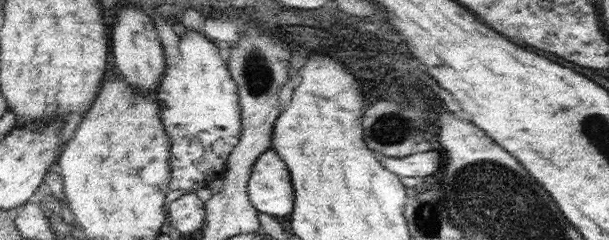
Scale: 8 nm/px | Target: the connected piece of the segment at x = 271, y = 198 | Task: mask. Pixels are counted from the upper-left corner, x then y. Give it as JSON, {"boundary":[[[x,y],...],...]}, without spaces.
{"boundary":[[[274,148],[258,156],[247,185],[252,205],[273,217],[291,215],[295,202],[290,170]]]}

